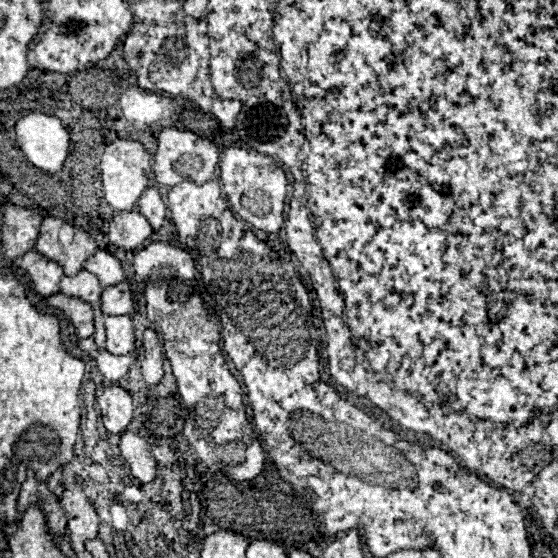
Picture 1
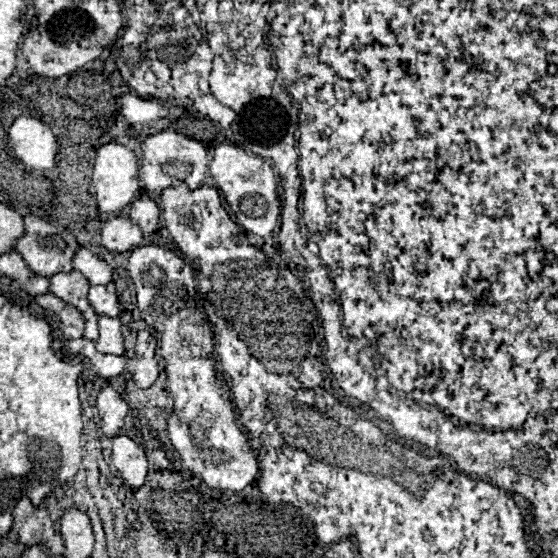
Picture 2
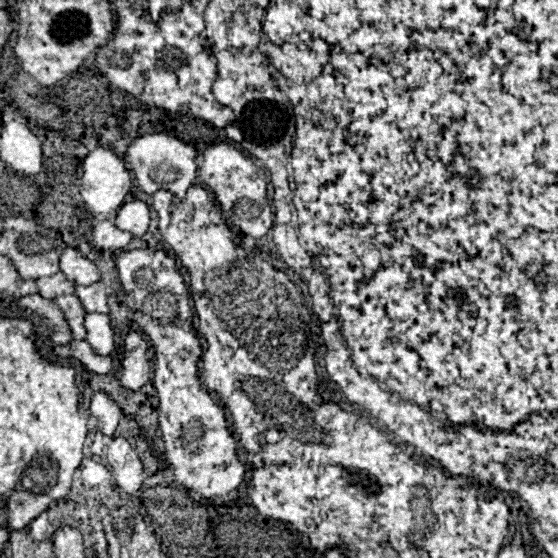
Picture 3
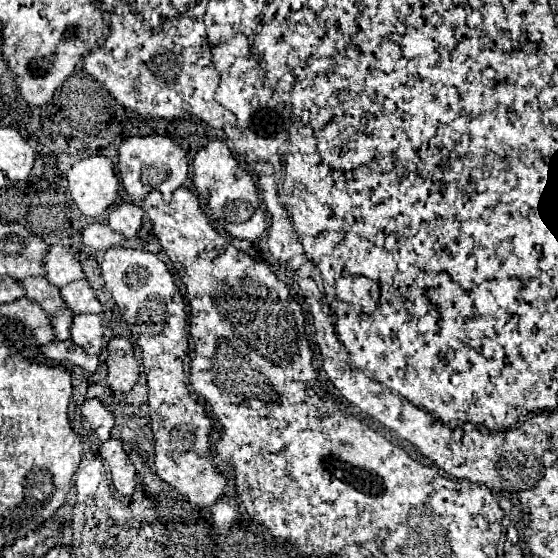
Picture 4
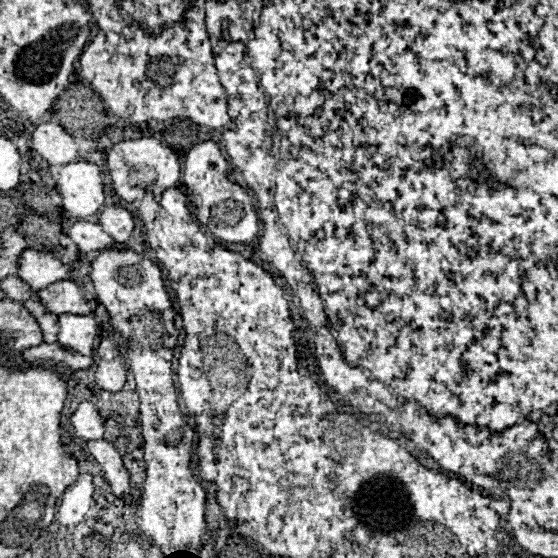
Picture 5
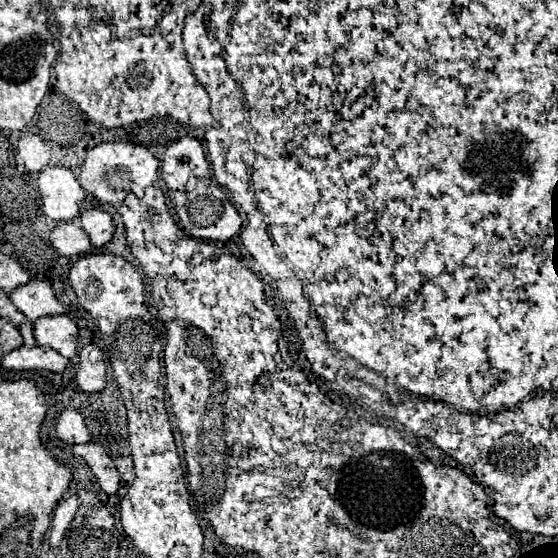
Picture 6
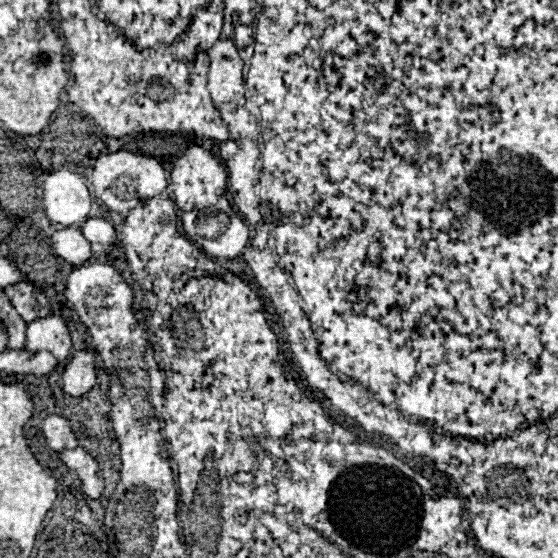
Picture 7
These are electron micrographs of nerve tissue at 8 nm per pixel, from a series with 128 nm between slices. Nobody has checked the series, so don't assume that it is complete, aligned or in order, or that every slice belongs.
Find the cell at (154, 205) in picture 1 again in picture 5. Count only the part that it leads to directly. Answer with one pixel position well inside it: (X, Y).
(118, 222)

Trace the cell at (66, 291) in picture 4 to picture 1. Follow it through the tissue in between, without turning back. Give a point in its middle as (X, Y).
(117, 300)

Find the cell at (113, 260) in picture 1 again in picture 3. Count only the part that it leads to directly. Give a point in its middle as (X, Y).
(83, 271)

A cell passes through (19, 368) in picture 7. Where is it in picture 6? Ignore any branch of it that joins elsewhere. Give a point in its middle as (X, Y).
(25, 358)

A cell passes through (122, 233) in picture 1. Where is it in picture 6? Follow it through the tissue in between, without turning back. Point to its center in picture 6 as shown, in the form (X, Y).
(70, 239)

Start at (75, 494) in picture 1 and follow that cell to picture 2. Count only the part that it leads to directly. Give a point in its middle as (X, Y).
(76, 530)

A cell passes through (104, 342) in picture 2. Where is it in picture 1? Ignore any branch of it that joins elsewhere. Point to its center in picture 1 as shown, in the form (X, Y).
(120, 334)

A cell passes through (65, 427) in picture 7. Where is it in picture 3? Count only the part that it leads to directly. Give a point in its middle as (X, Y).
(102, 407)

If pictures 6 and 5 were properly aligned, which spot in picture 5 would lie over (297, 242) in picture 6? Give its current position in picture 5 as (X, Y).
(308, 249)

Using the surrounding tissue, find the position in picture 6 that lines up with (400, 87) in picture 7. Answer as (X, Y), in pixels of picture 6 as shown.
(377, 62)

